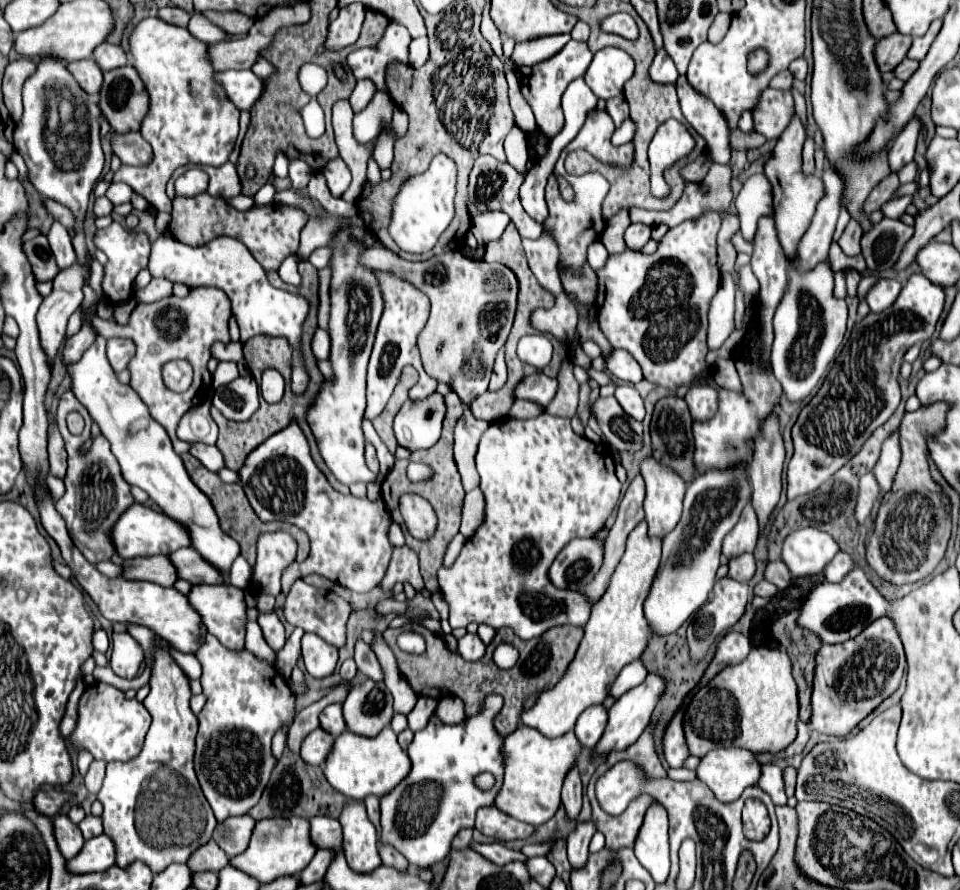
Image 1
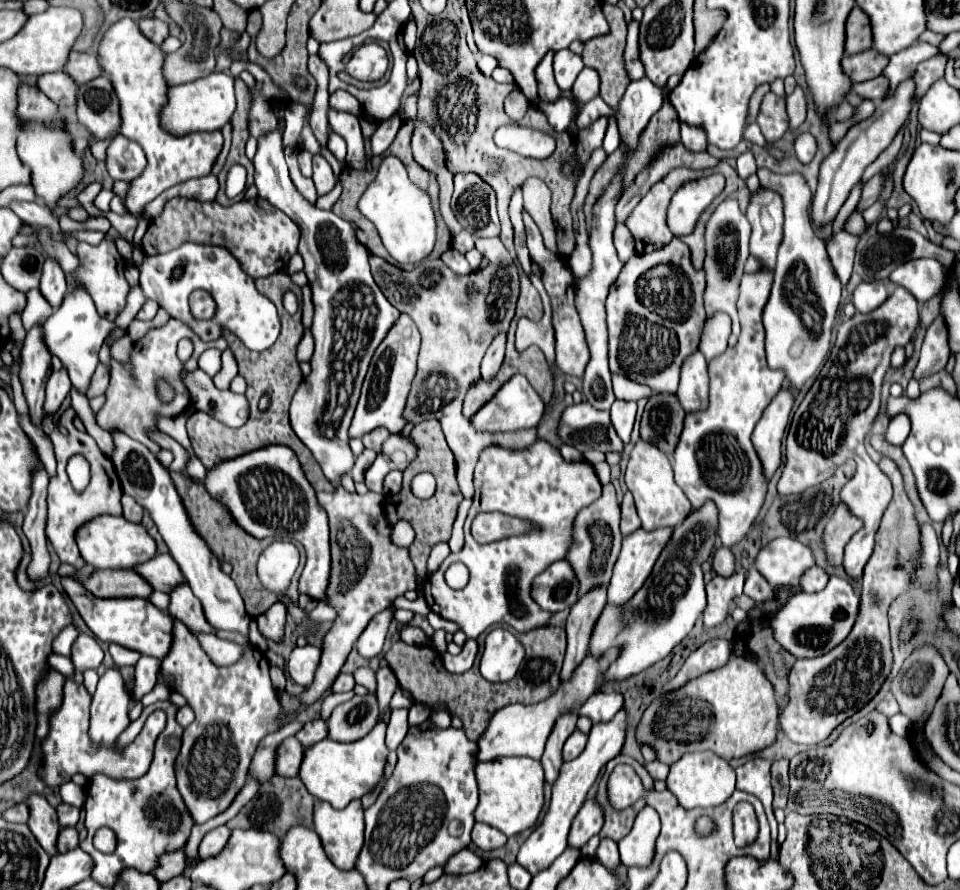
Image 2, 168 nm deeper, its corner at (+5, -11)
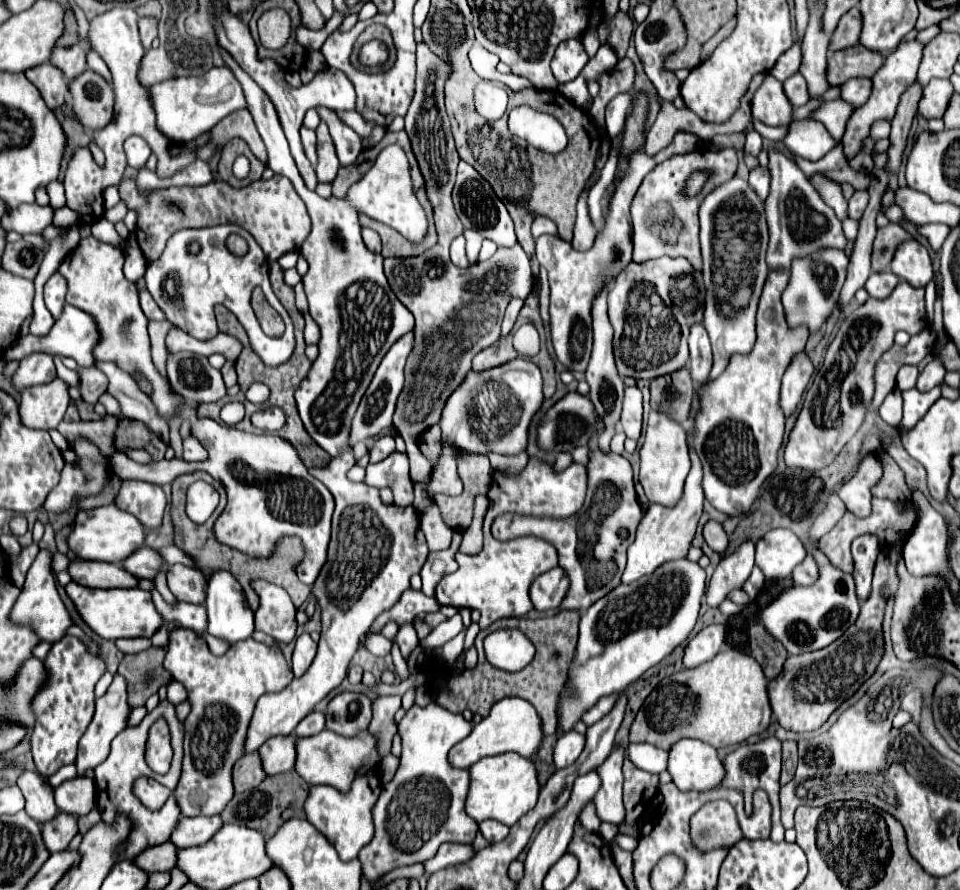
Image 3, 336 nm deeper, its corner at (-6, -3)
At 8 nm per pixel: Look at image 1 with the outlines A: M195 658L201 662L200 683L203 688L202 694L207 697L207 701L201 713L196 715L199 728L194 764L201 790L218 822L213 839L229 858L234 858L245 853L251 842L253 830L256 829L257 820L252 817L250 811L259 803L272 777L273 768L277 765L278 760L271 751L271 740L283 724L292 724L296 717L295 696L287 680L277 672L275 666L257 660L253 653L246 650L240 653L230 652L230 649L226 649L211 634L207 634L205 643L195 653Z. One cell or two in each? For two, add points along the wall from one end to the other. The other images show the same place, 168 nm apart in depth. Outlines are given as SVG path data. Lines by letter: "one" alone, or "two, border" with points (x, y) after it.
A: two, border (249, 814), (229, 816), (218, 823)

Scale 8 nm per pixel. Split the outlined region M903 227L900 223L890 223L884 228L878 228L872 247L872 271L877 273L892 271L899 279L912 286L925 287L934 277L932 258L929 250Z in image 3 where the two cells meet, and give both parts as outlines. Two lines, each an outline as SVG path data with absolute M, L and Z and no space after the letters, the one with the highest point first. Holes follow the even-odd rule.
M890 223L878 228L872 247L872 271L883 273L890 271L892 257L903 241L915 240L916 237L903 228L900 223Z
M903 241L892 257L890 271L912 286L925 287L934 277L933 261L929 250L921 242Z

